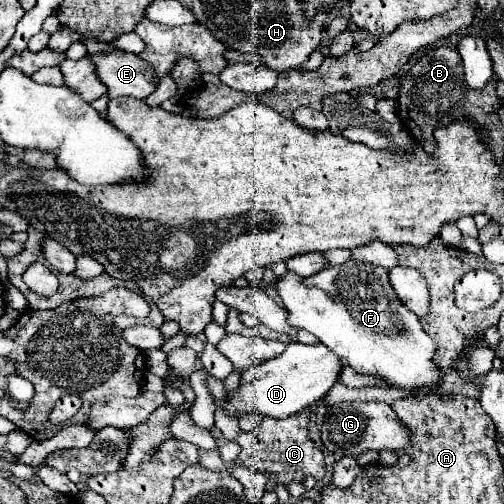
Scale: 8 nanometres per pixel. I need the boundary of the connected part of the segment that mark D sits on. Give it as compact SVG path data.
M290 342L280 356L260 362L258 366L252 366L248 370L242 370L240 372L242 384L236 390L230 392L226 390L222 410L228 416L244 416L248 412L260 412L262 416L288 418L324 398L326 392L332 388L332 384L338 380L340 370L342 370L340 358L336 358L336 354L332 354L332 350L328 350L324 344L306 346L300 342Z

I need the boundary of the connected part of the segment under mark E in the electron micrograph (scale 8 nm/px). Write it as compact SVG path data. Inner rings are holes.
M110 52L108 56L92 56L96 60L98 78L108 86L108 98L140 98L150 96L158 78L150 62L132 52Z

